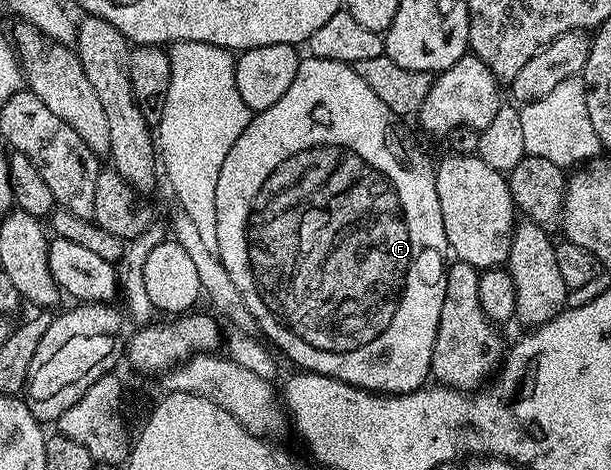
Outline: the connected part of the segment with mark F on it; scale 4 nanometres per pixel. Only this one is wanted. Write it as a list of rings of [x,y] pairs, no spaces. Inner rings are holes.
[[[312,56],[302,57],[299,68],[295,72],[295,80],[291,80],[291,88],[287,88],[287,92],[283,92],[283,96],[279,96],[279,100],[275,100],[275,104],[271,104],[271,108],[258,110],[250,117],[247,128],[243,128],[243,136],[239,136],[239,140],[235,140],[235,144],[231,144],[231,152],[227,152],[227,160],[223,160],[223,172],[219,172],[219,184],[215,184],[216,254],[221,258],[223,267],[227,268],[227,272],[231,276],[231,284],[235,284],[235,288],[239,288],[239,296],[243,296],[243,304],[247,304],[258,331],[262,335],[265,333],[266,336],[264,335],[264,337],[274,347],[277,345],[297,365],[294,367],[310,374],[322,374],[328,378],[338,378],[341,382],[347,383],[348,386],[357,386],[361,390],[371,390],[378,394],[409,394],[412,390],[422,389],[431,374],[431,356],[435,348],[435,336],[439,328],[439,312],[443,312],[443,296],[445,295],[445,271],[447,269],[445,254],[447,258],[450,248],[443,228],[443,212],[439,208],[439,192],[437,191],[437,176],[434,167],[428,166],[415,151],[409,150],[408,144],[401,139],[401,134],[393,122],[396,122],[395,115],[389,111],[387,104],[383,104],[383,100],[379,100],[379,96],[375,96],[375,92],[371,92],[371,88],[367,88],[367,80],[363,80],[363,76],[359,76],[357,69],[350,63],[323,60]]]

